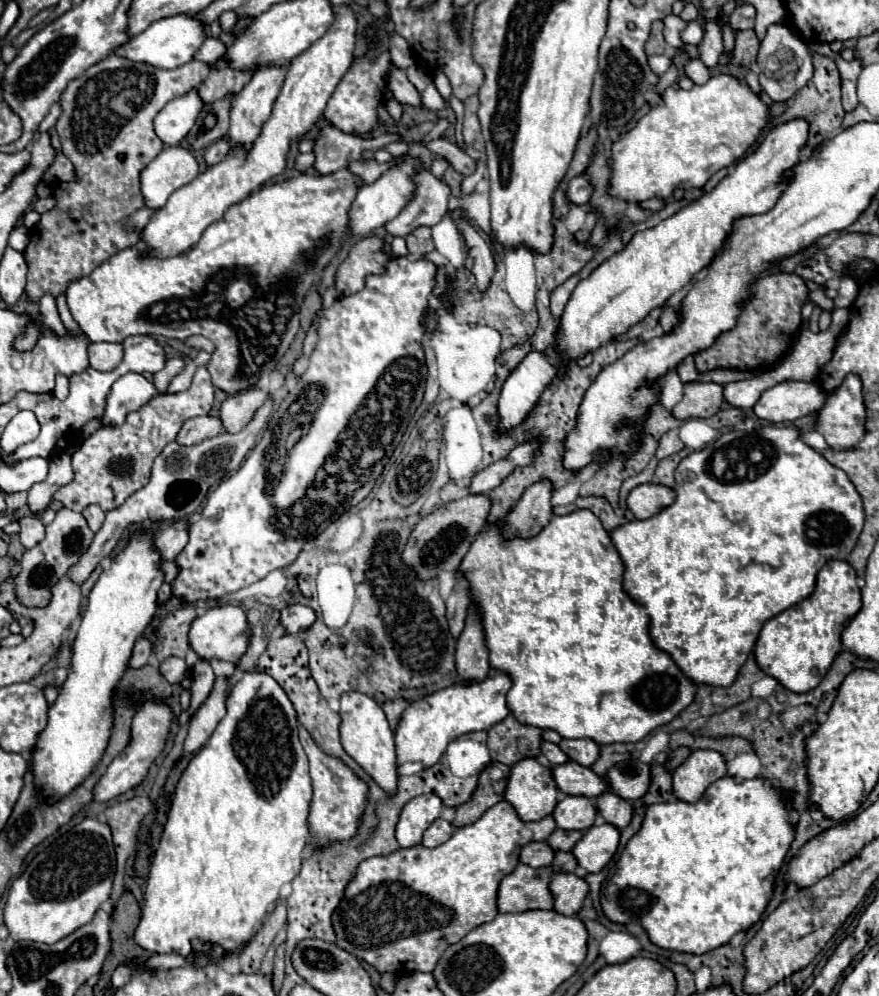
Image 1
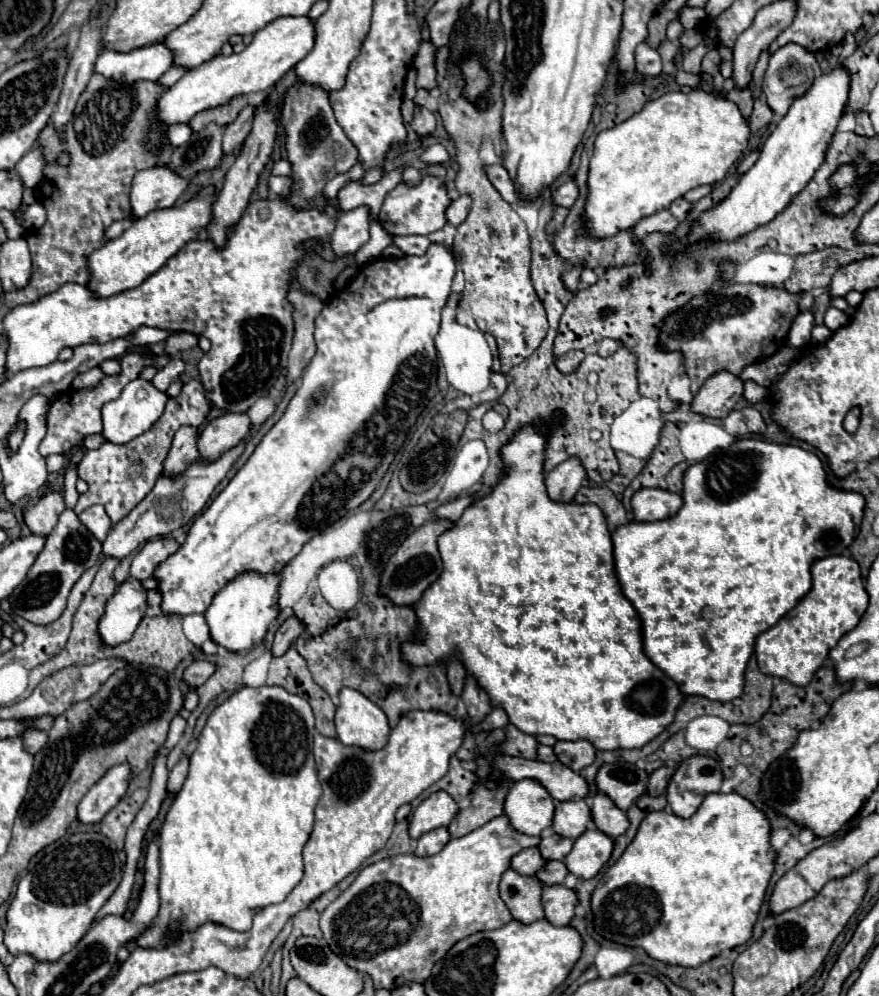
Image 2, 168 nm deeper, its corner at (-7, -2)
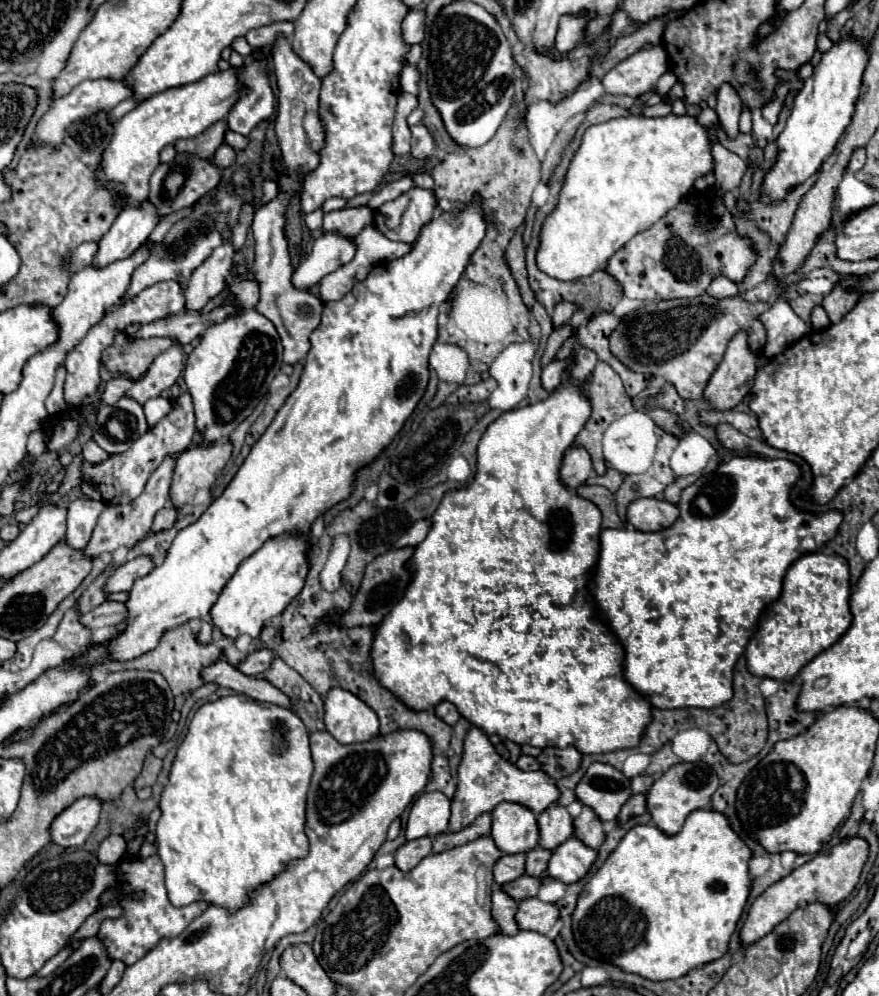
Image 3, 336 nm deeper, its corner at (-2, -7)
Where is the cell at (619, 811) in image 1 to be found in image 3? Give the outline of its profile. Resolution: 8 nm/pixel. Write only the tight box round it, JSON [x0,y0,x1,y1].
[573,806,605,850]

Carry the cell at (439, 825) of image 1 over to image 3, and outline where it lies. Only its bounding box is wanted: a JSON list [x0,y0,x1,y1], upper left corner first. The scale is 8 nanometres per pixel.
[393,838,431,872]

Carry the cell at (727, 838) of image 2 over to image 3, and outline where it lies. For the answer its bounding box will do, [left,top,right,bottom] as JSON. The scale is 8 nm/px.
[573,810,751,980]

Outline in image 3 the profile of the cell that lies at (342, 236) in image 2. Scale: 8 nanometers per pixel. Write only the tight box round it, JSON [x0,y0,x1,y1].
[291,232,355,290]

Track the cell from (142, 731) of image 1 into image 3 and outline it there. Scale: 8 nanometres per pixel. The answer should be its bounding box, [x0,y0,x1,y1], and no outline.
[51,796,101,848]

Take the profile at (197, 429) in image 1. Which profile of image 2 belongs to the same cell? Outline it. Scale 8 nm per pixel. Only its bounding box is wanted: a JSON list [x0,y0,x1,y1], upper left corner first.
[164,425,200,475]

